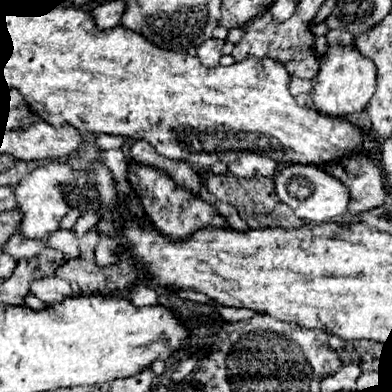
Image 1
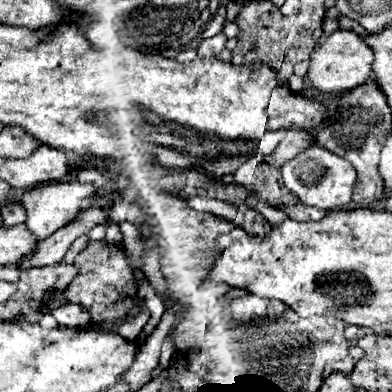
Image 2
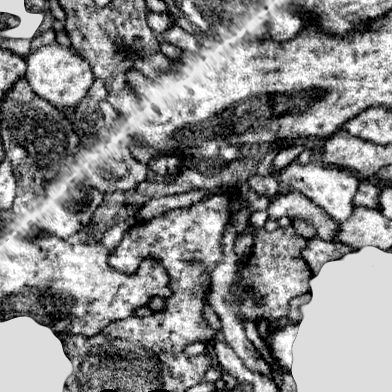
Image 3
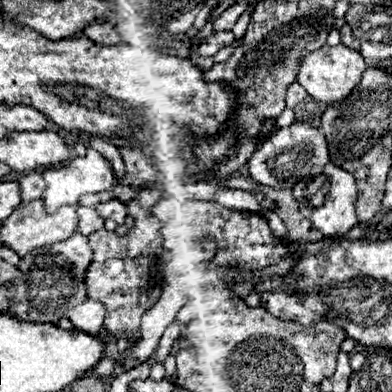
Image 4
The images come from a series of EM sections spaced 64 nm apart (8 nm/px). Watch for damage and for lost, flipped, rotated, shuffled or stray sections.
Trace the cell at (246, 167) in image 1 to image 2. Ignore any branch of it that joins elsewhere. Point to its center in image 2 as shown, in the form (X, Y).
(277, 148)

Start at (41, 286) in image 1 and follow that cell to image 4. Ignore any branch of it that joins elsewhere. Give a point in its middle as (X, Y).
(88, 317)

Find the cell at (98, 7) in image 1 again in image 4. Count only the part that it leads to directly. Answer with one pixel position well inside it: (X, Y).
(100, 33)

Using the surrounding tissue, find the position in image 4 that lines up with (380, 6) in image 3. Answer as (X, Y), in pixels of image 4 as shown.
(5, 5)

